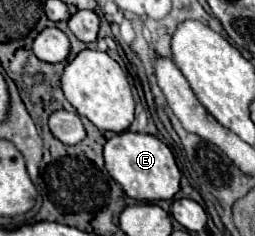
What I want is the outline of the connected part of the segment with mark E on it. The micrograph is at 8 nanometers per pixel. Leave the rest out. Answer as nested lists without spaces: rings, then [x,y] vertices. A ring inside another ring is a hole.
[[[123,132],[115,134],[103,146],[103,160],[105,168],[111,178],[123,188],[123,192],[139,202],[155,202],[155,200],[171,200],[179,192],[179,168],[171,150],[149,134],[135,134]]]

